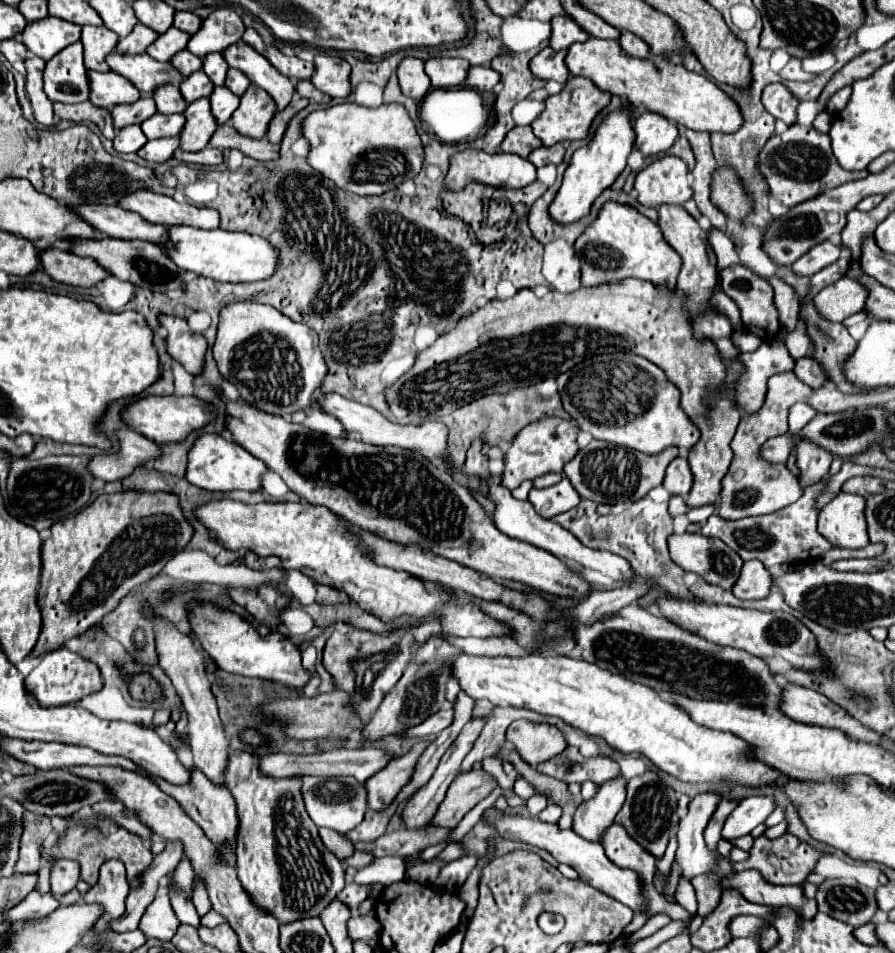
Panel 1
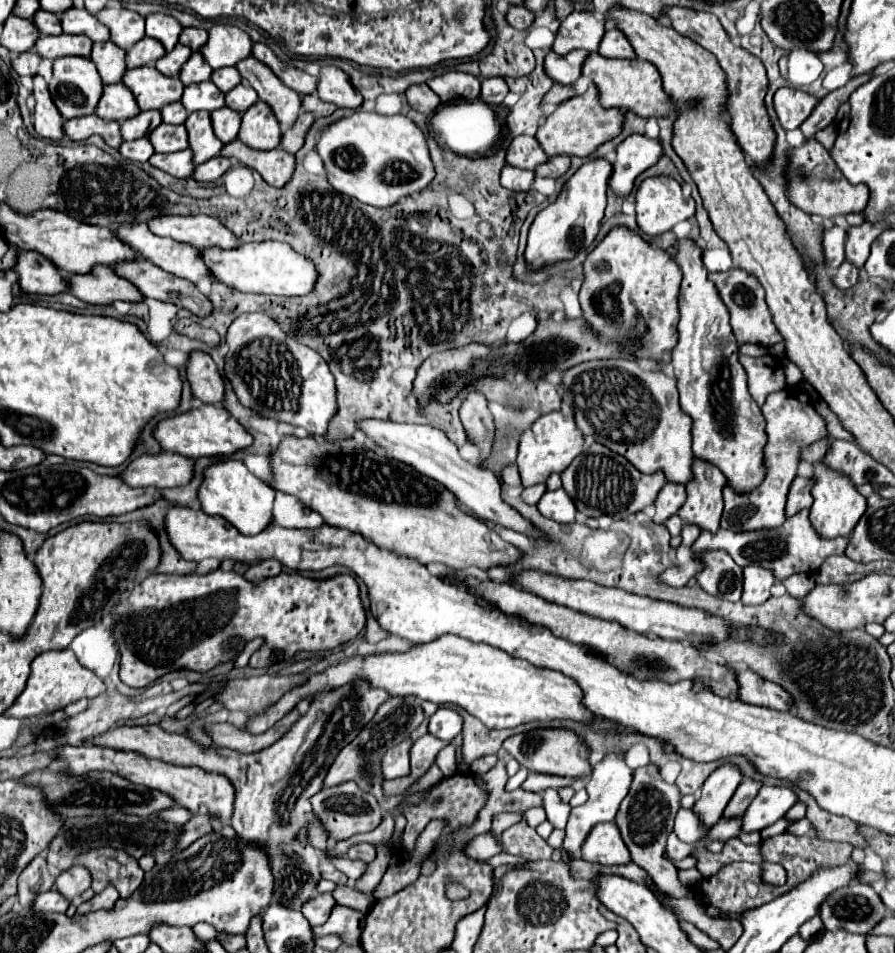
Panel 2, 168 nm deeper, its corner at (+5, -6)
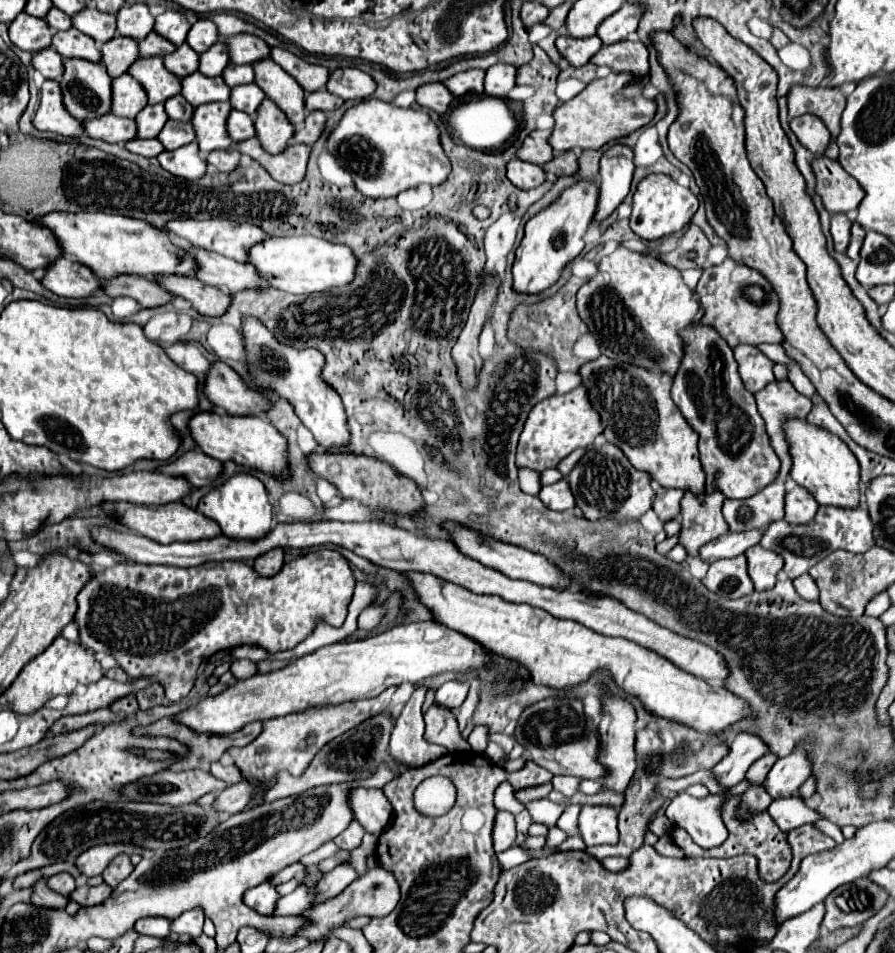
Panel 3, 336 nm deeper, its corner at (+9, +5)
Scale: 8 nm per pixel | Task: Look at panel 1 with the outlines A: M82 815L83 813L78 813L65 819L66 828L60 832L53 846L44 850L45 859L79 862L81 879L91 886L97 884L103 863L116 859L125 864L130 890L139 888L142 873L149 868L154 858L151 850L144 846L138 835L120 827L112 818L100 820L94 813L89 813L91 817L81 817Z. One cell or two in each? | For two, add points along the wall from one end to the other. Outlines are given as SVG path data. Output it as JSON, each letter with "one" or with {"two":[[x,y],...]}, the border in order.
{"A":"one"}

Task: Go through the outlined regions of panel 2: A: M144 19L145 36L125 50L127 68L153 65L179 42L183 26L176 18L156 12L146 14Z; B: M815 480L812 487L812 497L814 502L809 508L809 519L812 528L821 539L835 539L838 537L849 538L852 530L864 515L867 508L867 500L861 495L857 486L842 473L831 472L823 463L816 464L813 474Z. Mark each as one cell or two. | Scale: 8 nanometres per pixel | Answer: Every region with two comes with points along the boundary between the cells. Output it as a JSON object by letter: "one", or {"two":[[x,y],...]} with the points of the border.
{"A":{"two":[[145,36],[155,38],[166,52]]},"B":"one"}

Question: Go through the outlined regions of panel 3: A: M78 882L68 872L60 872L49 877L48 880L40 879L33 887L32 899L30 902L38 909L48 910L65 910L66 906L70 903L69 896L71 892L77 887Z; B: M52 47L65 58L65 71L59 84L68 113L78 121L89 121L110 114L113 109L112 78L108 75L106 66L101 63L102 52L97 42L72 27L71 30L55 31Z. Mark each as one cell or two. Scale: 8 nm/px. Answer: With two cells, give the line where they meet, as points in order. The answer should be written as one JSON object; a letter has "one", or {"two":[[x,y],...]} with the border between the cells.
{"A":{"two":[[47,880],[46,884],[49,887],[68,897]]},"B":{"two":[[65,59],[75,57],[100,63]]}}

